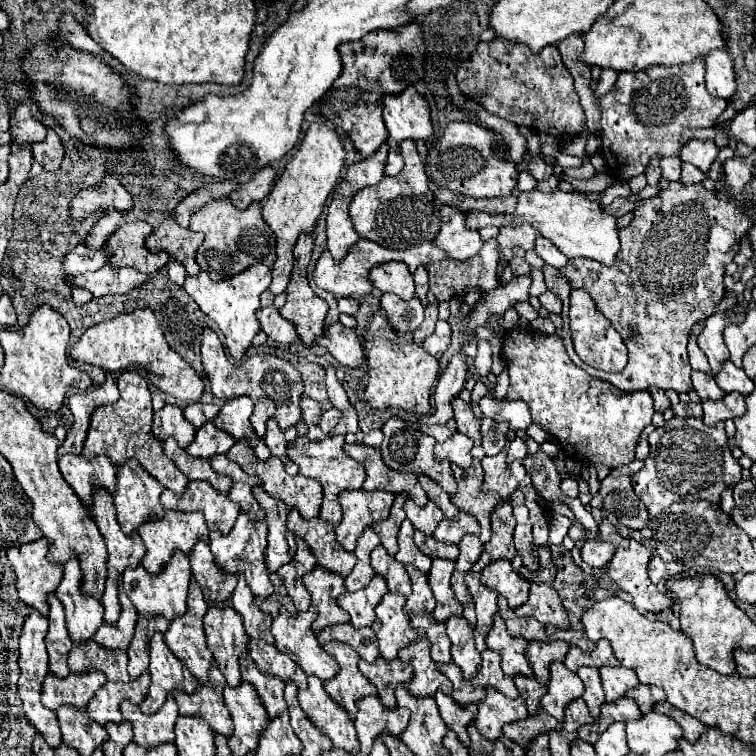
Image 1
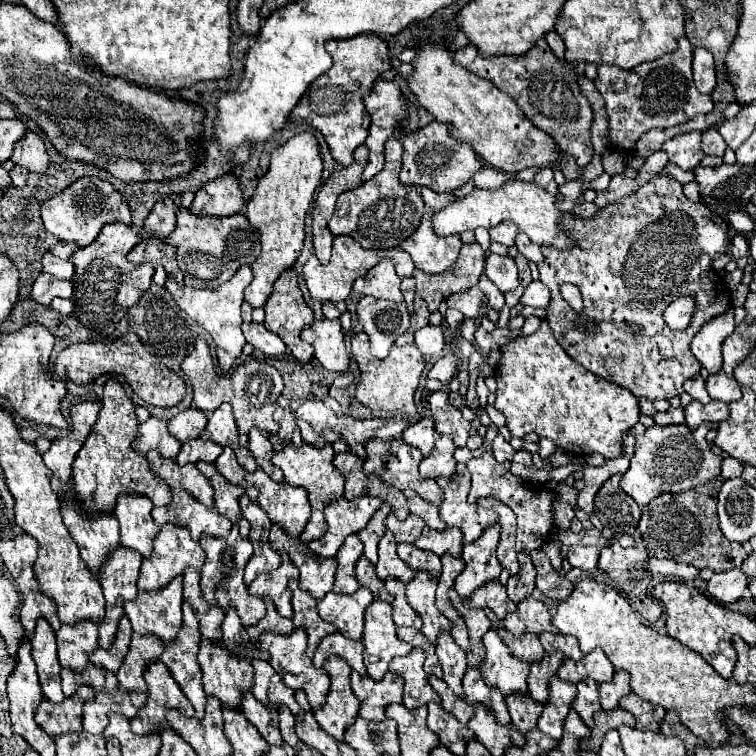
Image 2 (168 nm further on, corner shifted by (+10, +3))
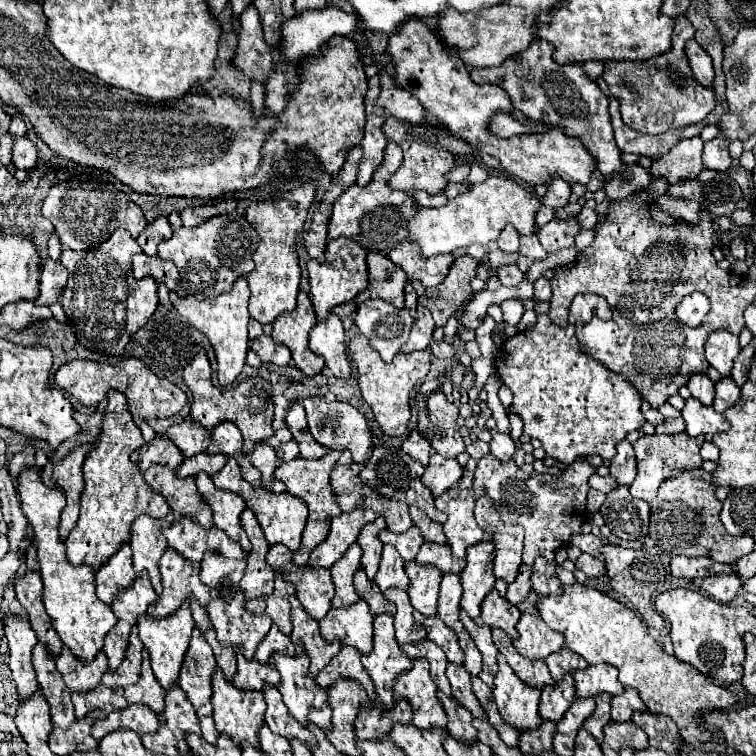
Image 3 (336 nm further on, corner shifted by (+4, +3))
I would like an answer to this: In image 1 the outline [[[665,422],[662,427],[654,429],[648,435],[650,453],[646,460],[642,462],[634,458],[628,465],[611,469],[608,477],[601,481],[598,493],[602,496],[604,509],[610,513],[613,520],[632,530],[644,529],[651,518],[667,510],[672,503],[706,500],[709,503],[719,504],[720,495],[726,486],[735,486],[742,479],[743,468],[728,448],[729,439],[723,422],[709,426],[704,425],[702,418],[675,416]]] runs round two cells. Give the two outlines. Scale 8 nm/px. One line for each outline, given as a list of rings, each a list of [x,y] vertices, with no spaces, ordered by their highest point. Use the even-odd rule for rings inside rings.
[[[675,417],[665,421],[662,427],[652,431],[647,437],[650,453],[643,461],[644,467],[632,475],[632,487],[637,498],[641,499],[651,518],[662,513],[672,506],[672,503],[706,500],[709,503],[721,501],[721,493],[726,486],[735,486],[741,481],[741,467],[738,460],[733,457],[731,449],[728,448],[728,437],[724,429],[724,423],[718,422],[712,426],[704,425],[702,418]]]
[[[634,458],[632,463],[615,467],[611,473],[601,481],[598,491],[602,496],[603,507],[610,513],[611,518],[632,530],[644,529],[651,516],[648,509],[637,498],[632,487],[632,475],[644,467],[644,463]]]

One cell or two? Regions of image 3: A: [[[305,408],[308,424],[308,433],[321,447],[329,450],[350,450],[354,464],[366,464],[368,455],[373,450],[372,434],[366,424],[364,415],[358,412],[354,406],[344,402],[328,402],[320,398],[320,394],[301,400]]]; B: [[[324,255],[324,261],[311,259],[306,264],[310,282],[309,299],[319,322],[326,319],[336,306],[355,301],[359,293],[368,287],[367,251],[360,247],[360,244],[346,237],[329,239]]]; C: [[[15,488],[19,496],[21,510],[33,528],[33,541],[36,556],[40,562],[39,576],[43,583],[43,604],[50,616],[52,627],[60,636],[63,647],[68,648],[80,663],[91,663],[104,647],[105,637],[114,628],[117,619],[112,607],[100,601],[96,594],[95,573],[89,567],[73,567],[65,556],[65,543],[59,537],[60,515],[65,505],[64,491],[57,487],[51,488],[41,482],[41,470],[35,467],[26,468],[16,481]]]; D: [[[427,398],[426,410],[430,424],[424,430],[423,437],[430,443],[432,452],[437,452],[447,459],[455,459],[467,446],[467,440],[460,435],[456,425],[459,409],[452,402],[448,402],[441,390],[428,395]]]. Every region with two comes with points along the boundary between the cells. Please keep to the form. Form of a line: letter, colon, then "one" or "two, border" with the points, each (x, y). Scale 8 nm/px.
A: one
B: one
C: one
D: one

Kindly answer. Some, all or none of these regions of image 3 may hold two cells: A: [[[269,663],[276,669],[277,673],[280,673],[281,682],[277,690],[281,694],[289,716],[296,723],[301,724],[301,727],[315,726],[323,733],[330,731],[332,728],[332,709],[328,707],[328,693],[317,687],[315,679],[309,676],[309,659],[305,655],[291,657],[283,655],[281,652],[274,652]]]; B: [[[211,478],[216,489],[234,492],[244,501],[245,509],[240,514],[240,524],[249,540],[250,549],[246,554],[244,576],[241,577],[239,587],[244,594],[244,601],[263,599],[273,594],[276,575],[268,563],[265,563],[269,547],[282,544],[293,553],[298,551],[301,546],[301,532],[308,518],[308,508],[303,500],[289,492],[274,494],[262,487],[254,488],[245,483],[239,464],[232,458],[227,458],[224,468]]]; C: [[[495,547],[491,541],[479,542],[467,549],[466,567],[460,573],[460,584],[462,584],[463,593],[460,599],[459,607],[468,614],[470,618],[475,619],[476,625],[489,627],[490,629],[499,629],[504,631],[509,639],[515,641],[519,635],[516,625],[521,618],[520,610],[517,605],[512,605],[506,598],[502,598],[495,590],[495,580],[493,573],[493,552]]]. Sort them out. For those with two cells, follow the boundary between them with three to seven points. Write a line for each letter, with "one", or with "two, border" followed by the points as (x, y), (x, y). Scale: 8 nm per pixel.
A: one
B: two, border (245, 508), (255, 517), (263, 538), (269, 546)
C: two, border (494, 590), (480, 602), (480, 613), (474, 618)

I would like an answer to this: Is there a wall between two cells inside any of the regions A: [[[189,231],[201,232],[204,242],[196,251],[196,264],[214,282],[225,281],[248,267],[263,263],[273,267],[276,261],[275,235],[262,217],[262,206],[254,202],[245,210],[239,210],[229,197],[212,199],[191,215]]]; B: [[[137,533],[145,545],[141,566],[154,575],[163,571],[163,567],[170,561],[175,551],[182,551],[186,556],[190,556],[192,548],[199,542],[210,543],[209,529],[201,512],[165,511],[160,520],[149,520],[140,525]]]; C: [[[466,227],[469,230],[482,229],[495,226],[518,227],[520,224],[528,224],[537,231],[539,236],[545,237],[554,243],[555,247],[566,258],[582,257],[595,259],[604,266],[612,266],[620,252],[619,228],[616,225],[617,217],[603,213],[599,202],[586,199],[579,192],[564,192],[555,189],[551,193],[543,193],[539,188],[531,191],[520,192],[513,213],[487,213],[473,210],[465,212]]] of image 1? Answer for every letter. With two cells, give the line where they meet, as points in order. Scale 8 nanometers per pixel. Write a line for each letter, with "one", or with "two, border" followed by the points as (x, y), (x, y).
A: one
B: one
C: one

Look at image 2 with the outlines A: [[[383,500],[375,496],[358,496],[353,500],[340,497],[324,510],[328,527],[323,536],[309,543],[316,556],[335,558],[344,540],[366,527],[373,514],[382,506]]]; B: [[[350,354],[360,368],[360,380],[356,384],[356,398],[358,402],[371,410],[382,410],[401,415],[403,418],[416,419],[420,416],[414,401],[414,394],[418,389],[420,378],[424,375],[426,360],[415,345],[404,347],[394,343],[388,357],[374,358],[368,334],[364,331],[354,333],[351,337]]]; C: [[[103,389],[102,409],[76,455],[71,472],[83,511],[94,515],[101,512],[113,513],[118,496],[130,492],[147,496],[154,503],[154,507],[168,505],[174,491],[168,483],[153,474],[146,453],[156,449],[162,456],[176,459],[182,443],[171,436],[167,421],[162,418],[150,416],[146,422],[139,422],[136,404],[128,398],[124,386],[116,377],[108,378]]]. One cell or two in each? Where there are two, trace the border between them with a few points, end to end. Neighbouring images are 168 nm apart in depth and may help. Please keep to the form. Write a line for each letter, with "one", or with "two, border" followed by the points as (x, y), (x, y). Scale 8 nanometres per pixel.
A: one
B: one
C: two, border (141, 423), (137, 427), (135, 437), (132, 440), (132, 446), (145, 455)

